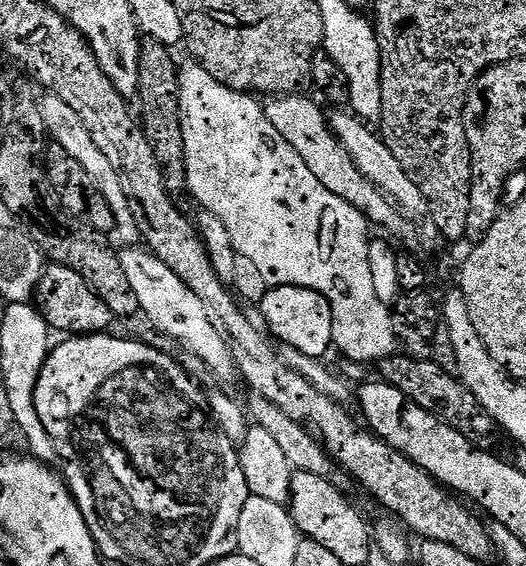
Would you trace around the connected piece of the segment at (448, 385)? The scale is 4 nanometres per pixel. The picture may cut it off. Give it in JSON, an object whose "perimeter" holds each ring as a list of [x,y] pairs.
{"perimeter":[[[392,356],[382,359],[378,363],[378,377],[388,382],[397,392],[401,392],[410,402],[417,404],[425,412],[432,414],[438,422],[444,422],[449,428],[457,431],[466,442],[472,446],[487,452],[491,447],[491,430],[493,423],[482,406],[474,399],[473,394],[467,391],[455,378],[454,374],[448,372],[435,360],[426,362],[423,356],[407,356],[411,358],[399,358]]]}

